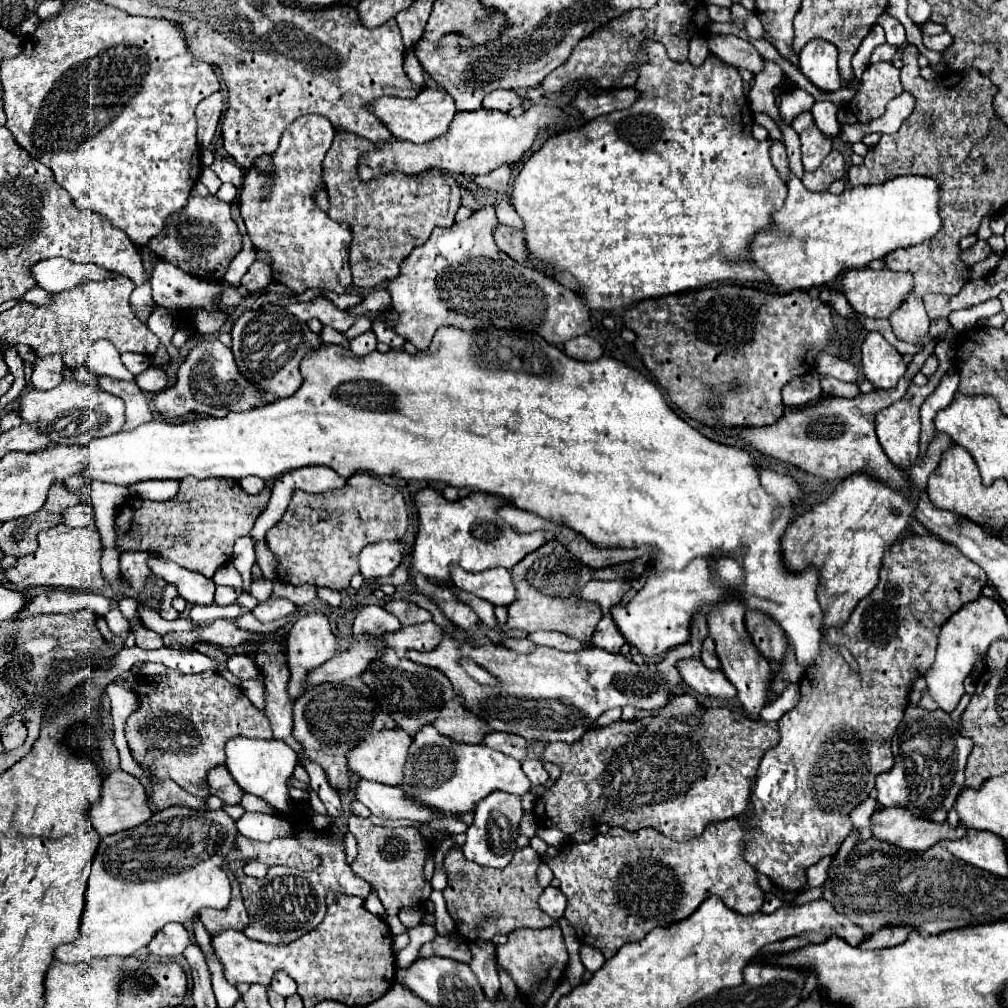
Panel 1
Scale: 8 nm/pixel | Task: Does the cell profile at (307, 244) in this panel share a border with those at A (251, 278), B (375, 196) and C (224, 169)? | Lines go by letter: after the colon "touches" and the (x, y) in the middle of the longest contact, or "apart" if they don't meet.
A: touches (270, 269)
B: touches (349, 242)
C: touches (243, 180)

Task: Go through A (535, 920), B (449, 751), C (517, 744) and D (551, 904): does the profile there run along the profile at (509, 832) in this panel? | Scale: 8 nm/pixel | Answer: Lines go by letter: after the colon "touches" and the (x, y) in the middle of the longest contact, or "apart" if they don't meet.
A: touches (484, 865)
B: touches (495, 792)
C: apart
D: apart

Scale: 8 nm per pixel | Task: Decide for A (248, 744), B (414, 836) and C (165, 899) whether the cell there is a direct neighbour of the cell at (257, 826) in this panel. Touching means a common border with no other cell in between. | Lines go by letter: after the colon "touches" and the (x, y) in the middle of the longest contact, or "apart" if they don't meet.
A: touches (279, 813)
B: apart
C: touches (237, 828)

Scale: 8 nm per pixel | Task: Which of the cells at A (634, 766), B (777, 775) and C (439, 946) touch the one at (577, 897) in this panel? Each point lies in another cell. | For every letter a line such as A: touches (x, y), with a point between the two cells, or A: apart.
A: touches (672, 837)
B: touches (745, 846)
C: apart

